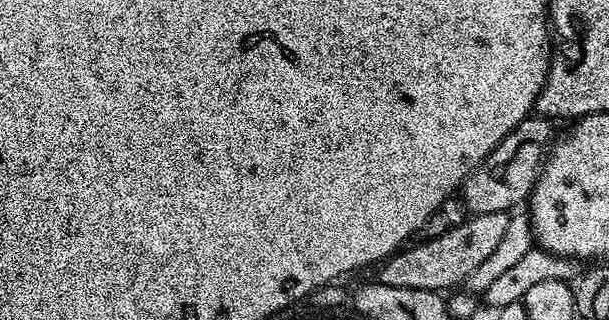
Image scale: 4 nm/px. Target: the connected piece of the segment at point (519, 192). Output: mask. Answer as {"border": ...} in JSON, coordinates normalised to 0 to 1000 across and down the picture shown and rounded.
{"border":[[[870,363],[851,388],[795,503],[759,572],[759,641],[772,672],[798,672],[801,663],[836,663],[847,653],[874,606],[888,522],[905,466],[911,416],[903,372]]]}

